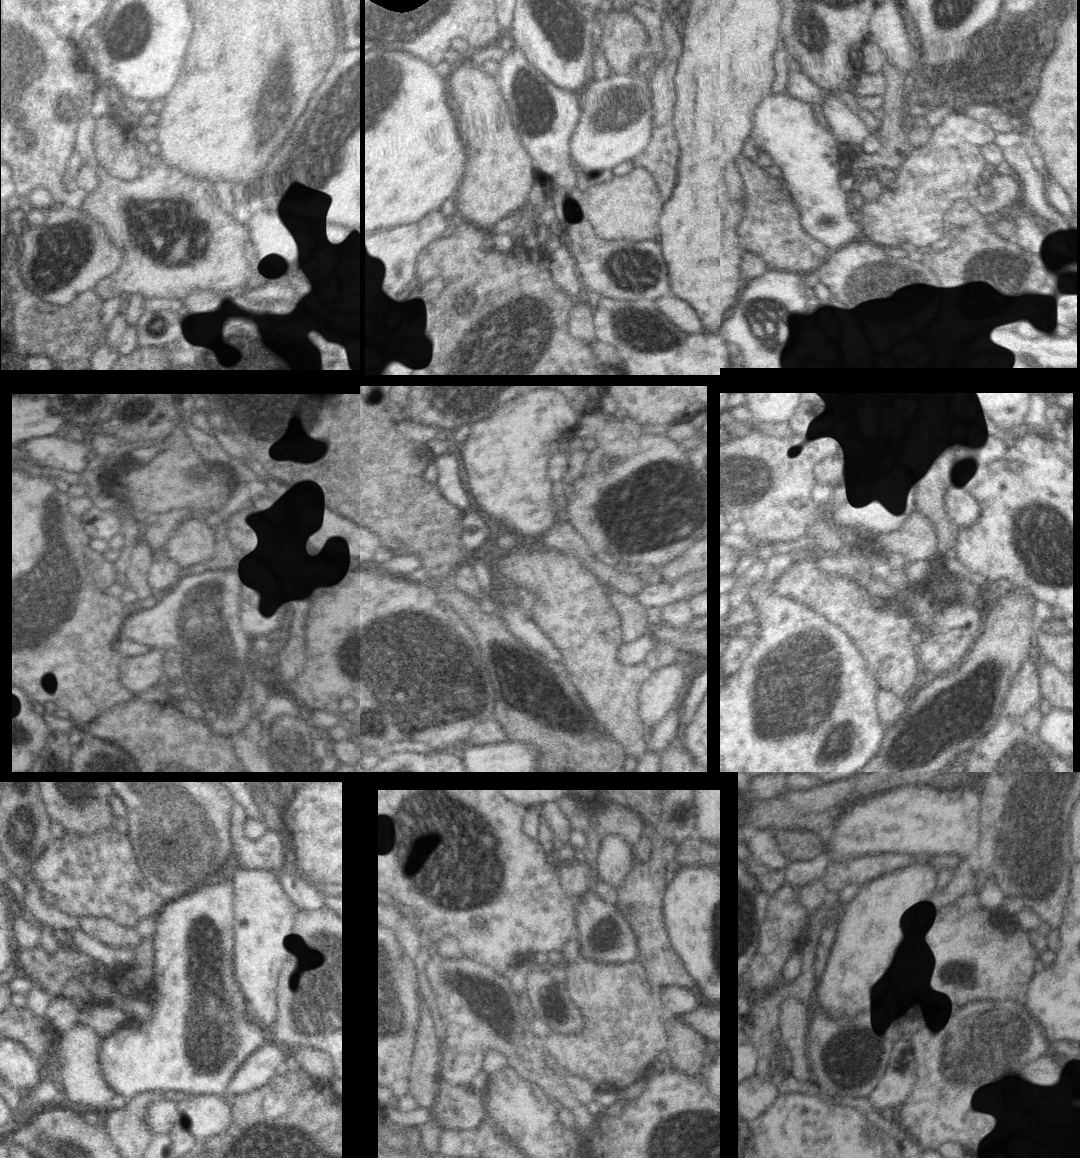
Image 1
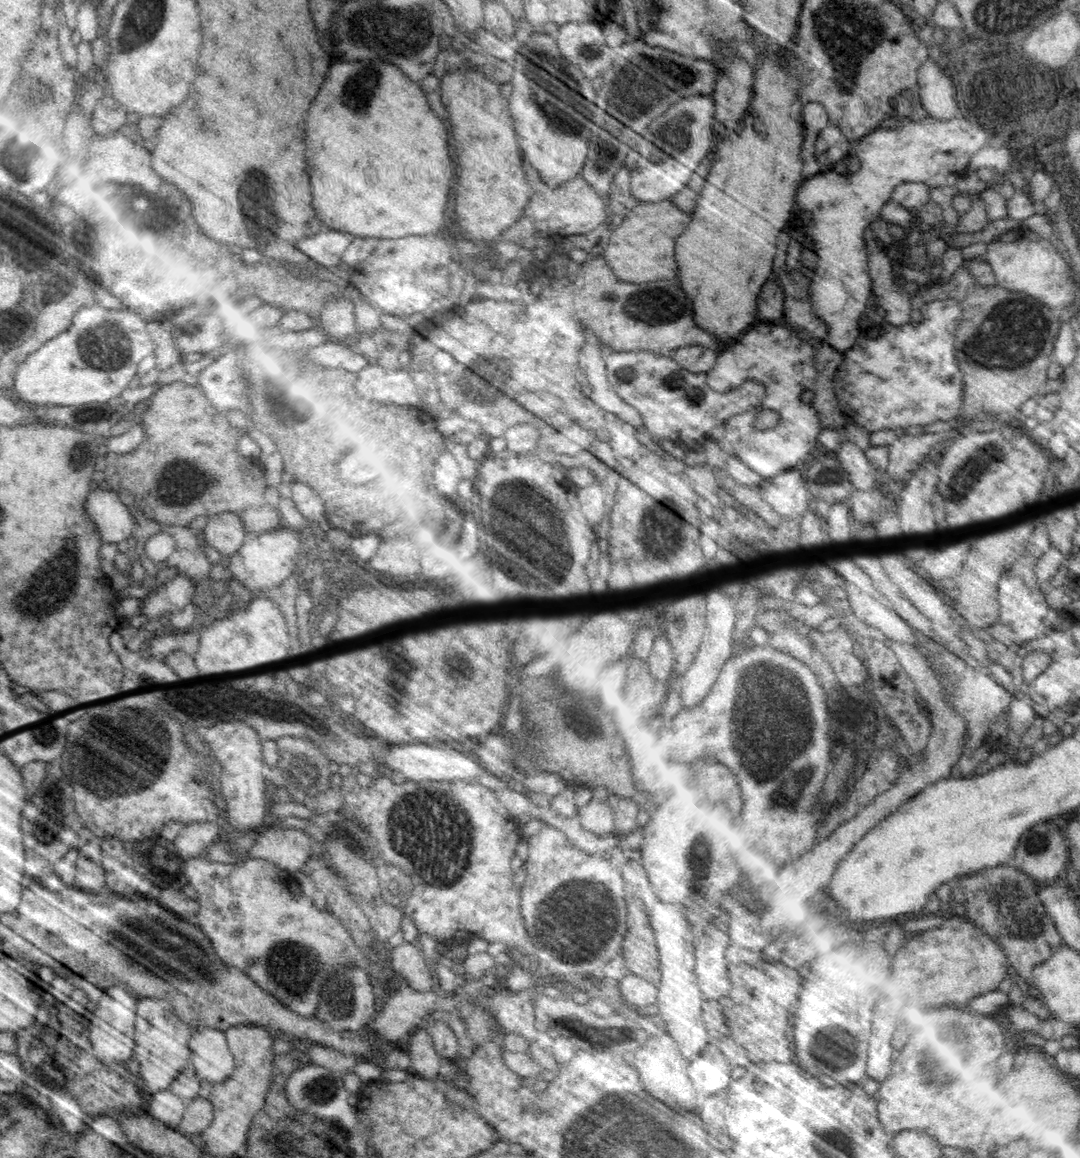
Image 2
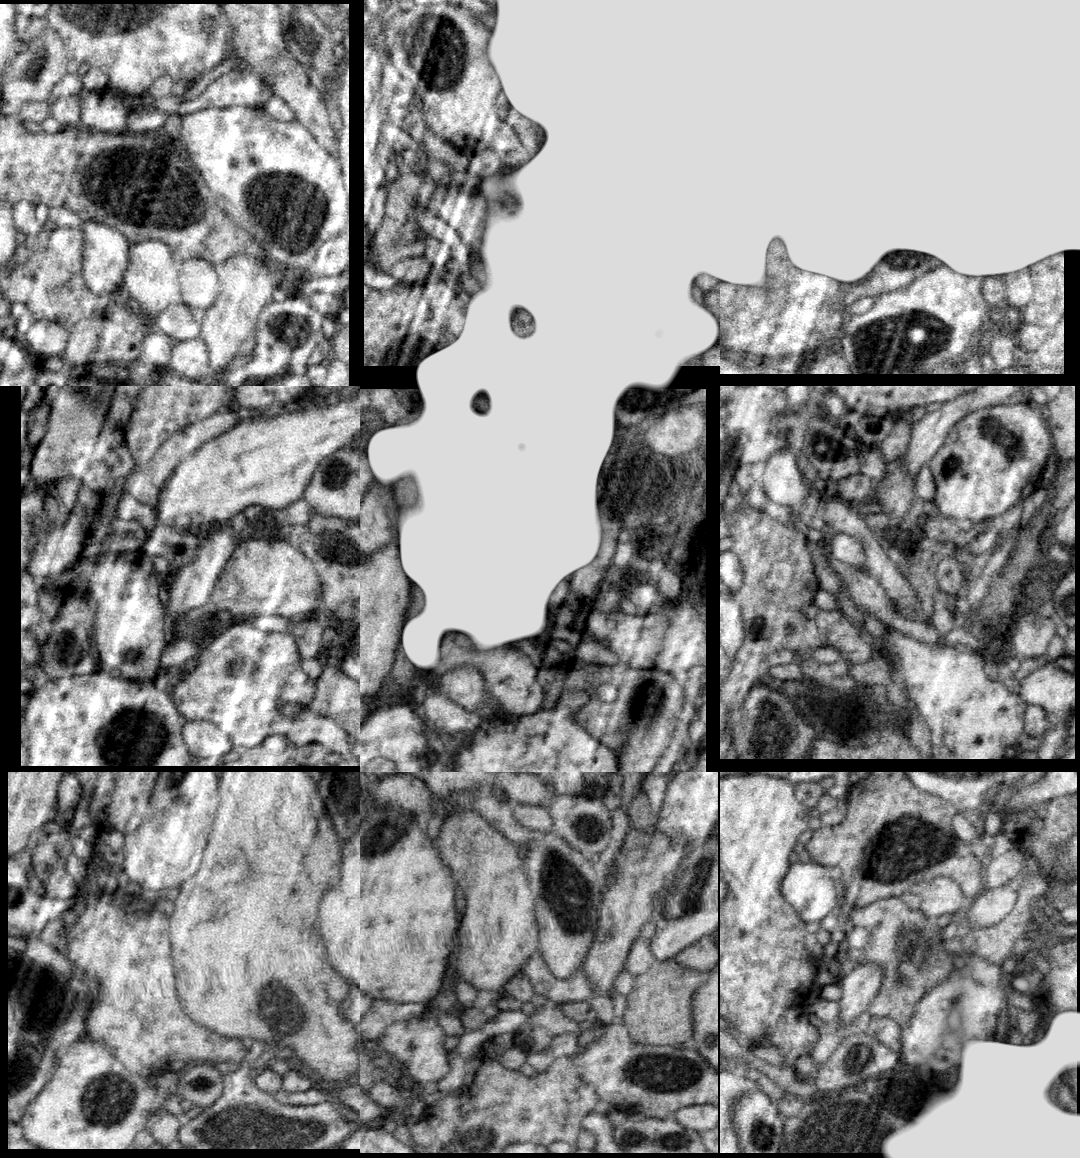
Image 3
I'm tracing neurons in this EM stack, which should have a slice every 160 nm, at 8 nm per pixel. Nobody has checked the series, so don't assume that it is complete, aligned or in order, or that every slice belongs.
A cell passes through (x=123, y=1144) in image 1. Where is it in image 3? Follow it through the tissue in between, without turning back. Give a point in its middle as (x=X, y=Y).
(x=153, y=277)

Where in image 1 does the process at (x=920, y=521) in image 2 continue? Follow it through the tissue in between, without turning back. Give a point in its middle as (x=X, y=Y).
(x=963, y=508)

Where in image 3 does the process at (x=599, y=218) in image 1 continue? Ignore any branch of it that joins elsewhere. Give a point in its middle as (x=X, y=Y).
(x=658, y=1012)

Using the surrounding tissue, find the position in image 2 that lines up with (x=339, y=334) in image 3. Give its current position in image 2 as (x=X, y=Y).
(x=354, y=1102)

